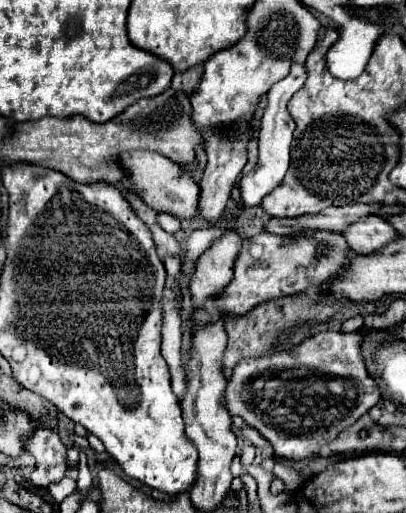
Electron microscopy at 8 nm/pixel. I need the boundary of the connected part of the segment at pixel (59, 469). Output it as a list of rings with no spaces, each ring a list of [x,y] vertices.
[[[38,428],[24,440],[24,450],[36,458],[36,466],[30,474],[30,482],[46,488],[50,482],[64,478],[68,468],[68,448],[52,428]]]

